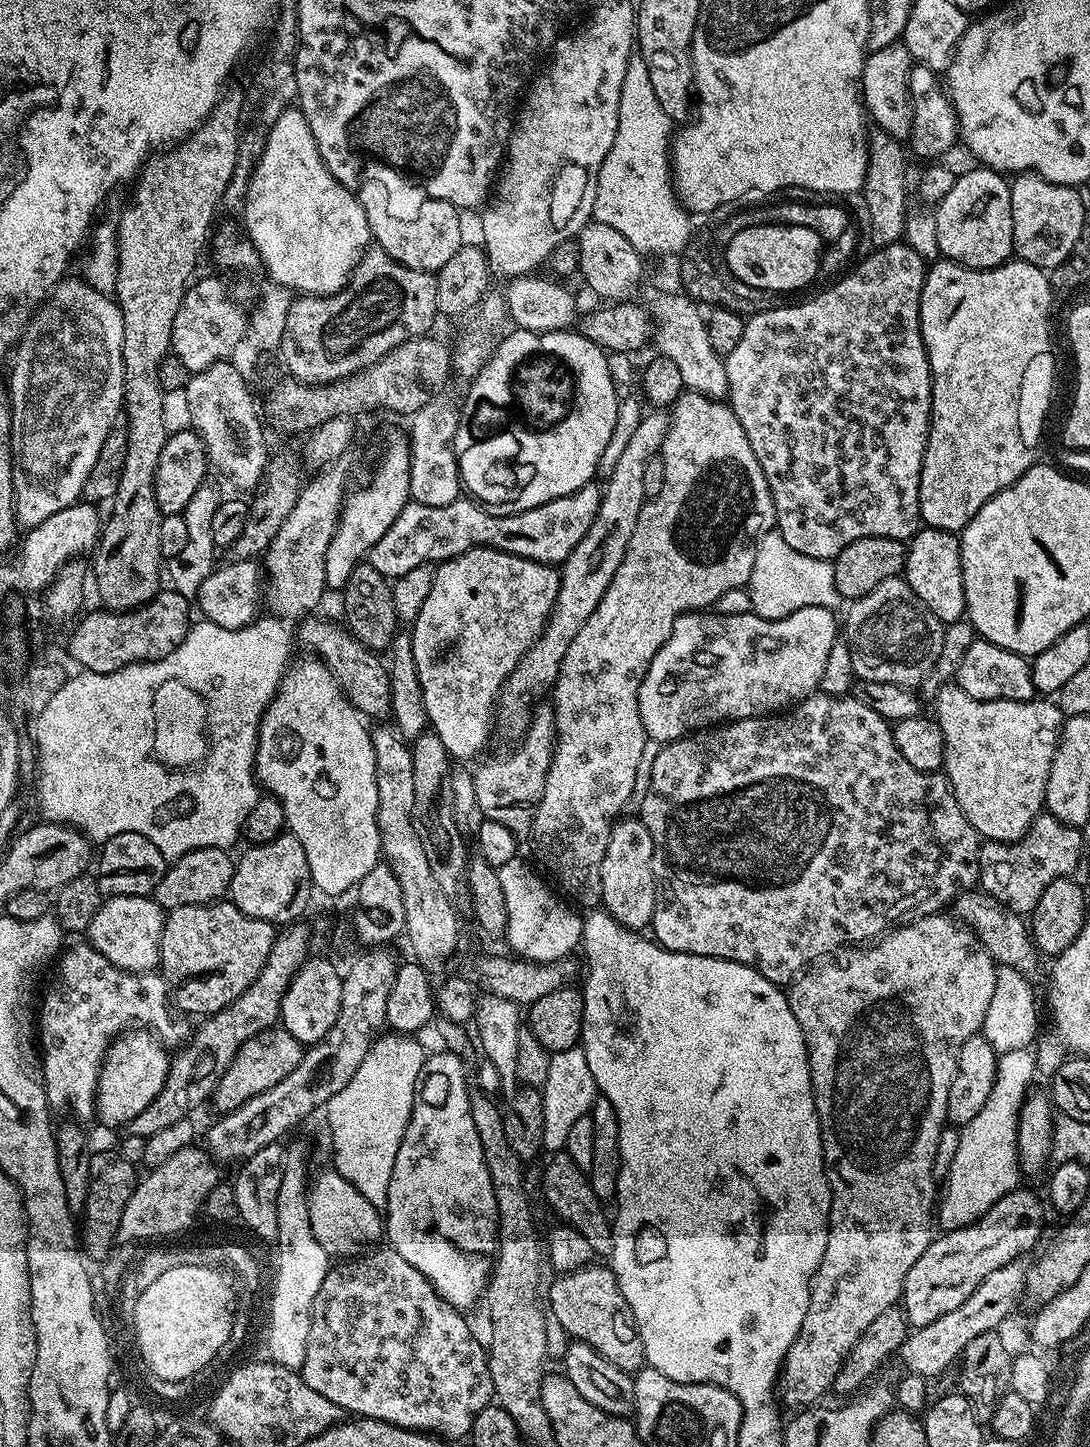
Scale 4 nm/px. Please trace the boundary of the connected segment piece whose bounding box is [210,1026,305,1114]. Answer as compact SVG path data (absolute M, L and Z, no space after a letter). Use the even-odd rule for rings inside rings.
M273 1026L267 1028L252 1040L239 1048L236 1057L232 1060L232 1065L224 1071L222 1078L216 1083L216 1088L212 1092L210 1101L211 1107L217 1108L217 1113L223 1114L238 1110L250 1098L262 1094L262 1090L270 1090L270 1086L278 1086L286 1074L298 1066L298 1062L305 1054L305 1049L283 1026Z

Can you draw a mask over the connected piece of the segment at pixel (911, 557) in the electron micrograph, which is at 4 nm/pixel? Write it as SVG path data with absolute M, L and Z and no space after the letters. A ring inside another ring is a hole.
M921 527L920 531L907 541L908 556L904 559L903 579L908 581L915 594L947 626L965 615L964 575L960 561L960 538L955 532L943 532L941 528Z

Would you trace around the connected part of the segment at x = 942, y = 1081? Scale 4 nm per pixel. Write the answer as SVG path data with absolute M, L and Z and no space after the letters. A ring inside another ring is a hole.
M924 914L903 926L897 926L887 934L879 937L867 946L852 946L839 957L837 964L824 962L812 966L796 977L787 989L788 1005L798 1018L798 1026L804 1035L804 1045L808 1051L808 1069L812 1079L812 1093L816 1099L816 1113L820 1123L820 1141L824 1151L824 1172L828 1176L828 1189L832 1195L832 1209L828 1215L828 1241L826 1254L822 1254L820 1268L812 1279L810 1306L806 1310L806 1318L802 1318L802 1330L798 1330L798 1338L790 1346L778 1381L778 1396L781 1401L792 1407L792 1410L804 1410L815 1405L824 1395L832 1392L834 1378L838 1378L838 1370L842 1370L842 1362L850 1354L854 1342L862 1338L866 1326L878 1318L888 1308L897 1307L904 1294L906 1274L910 1274L910 1266L922 1258L922 1250L930 1246L934 1239L934 1209L938 1204L938 1184L934 1179L932 1167L934 1154L938 1150L940 1132L946 1126L946 1094L950 1094L950 1082L954 1082L956 1073L956 1055L962 1050L962 1042L966 1038L977 1035L986 1018L986 1010L990 998L994 995L997 965L992 955L985 950L984 944L965 925L957 922L951 915Z

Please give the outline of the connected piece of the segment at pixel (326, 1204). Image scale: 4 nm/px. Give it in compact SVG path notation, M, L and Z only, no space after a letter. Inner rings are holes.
M334 1170L322 1173L311 1181L308 1191L311 1229L318 1244L332 1258L350 1258L375 1245L384 1234L384 1220L374 1206Z

